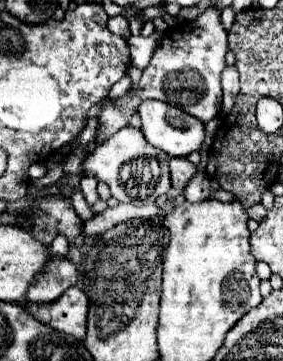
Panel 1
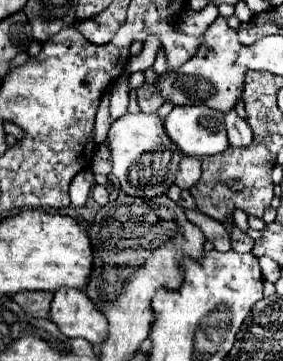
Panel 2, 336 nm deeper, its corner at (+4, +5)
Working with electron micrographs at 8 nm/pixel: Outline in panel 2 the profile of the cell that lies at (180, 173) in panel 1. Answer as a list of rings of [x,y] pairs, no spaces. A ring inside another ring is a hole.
[[[184,156],[180,166],[178,166],[178,174],[176,174],[176,186],[180,186],[182,190],[190,190],[198,178],[200,178],[200,160],[198,158],[190,158]]]

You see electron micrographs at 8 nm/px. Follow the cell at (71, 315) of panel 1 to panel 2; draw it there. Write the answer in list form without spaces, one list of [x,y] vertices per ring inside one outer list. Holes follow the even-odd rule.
[[[60,288],[54,292],[50,320],[68,338],[82,336],[90,344],[102,344],[106,340],[106,316],[98,312],[94,302],[86,298],[82,290]]]

